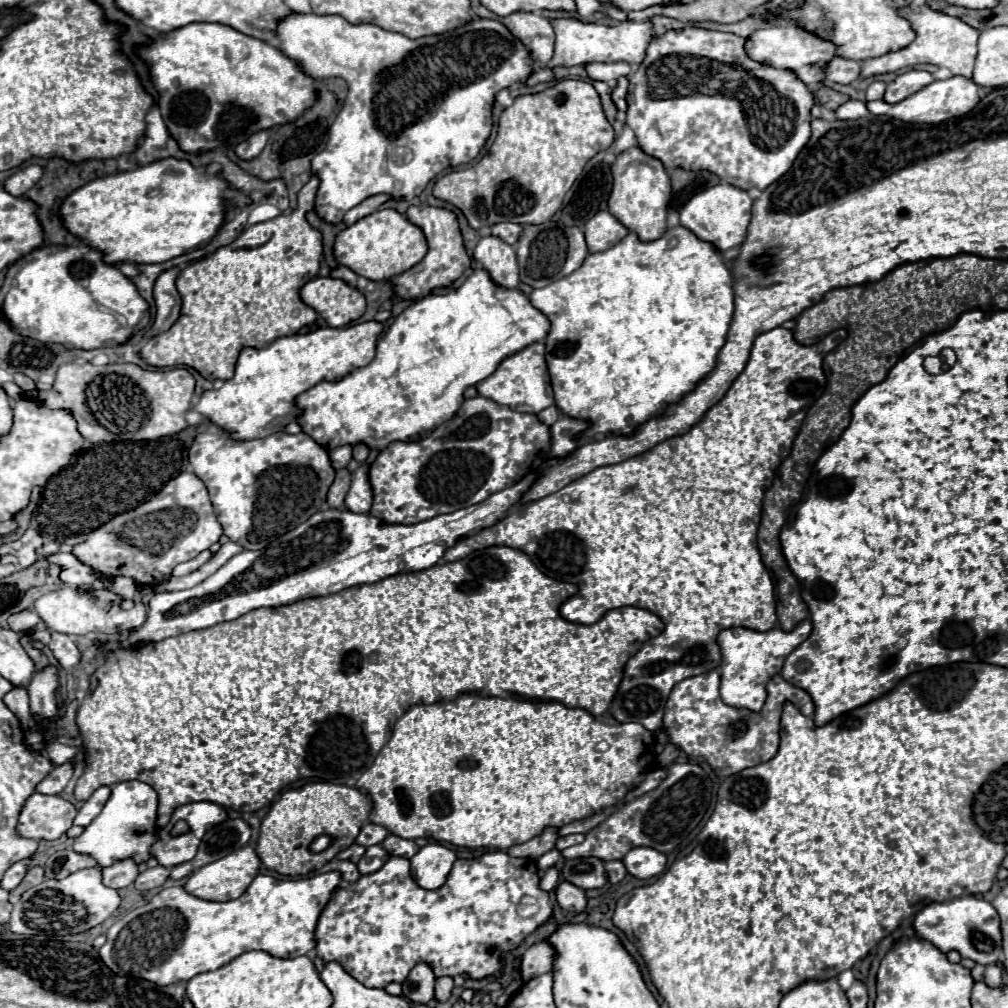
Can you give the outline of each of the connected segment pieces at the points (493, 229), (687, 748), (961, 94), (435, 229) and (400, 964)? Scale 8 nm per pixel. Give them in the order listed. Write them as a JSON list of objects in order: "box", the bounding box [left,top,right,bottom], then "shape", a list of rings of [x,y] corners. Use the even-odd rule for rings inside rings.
[{"box":[490,222,522,246],"shape":[[[502,222],[502,224],[494,224],[490,226],[490,234],[492,236],[498,236],[500,240],[504,240],[506,244],[514,246],[518,242],[518,236],[522,232],[522,226],[520,224],[510,224],[510,222]]]},{"box":[664,670,814,778],"shape":[[[710,670],[706,674],[686,678],[678,682],[666,702],[664,710],[664,730],[670,742],[680,746],[688,756],[702,756],[712,766],[718,778],[728,778],[746,768],[768,762],[776,756],[780,744],[780,718],[784,704],[794,704],[802,714],[814,714],[814,702],[808,692],[792,686],[782,676],[774,676],[768,686],[768,698],[762,712],[754,714],[750,710],[730,708],[720,698],[720,674]]]},{"box":[866,76,980,124],"shape":[[[952,76],[948,80],[936,80],[936,82],[928,84],[926,88],[922,88],[914,96],[908,96],[900,104],[892,106],[882,100],[876,100],[876,102],[866,102],[866,106],[874,116],[892,116],[892,118],[898,118],[898,120],[910,122],[910,124],[932,124],[932,122],[944,122],[948,118],[964,116],[970,110],[974,110],[978,106],[978,102],[980,102],[978,86],[970,78]]]},{"box":[396,206,470,298],"shape":[[[410,206],[406,210],[406,218],[416,224],[428,242],[428,254],[424,256],[424,260],[420,264],[416,264],[414,268],[406,270],[404,274],[396,276],[396,294],[400,298],[424,298],[426,294],[430,294],[434,288],[440,286],[448,286],[452,284],[456,278],[460,278],[464,274],[464,270],[470,268],[470,258],[464,250],[464,242],[462,242],[462,234],[458,230],[458,220],[456,216],[446,210],[446,208],[434,208],[434,206]]]},{"box":[316,852,554,988],"shape":[[[488,852],[480,858],[454,862],[450,880],[438,890],[420,888],[410,876],[408,858],[390,856],[390,860],[374,874],[360,876],[352,884],[344,884],[334,890],[332,898],[324,906],[316,926],[316,954],[322,962],[338,962],[352,978],[368,988],[384,988],[390,982],[404,982],[410,970],[424,962],[432,968],[436,978],[456,974],[468,974],[472,980],[484,980],[488,976],[502,976],[502,958],[516,950],[530,934],[546,924],[554,910],[544,892],[538,886],[538,868],[534,860],[512,858],[506,852]],[[522,896],[534,896],[538,900],[538,914],[522,918],[516,912]]]}]

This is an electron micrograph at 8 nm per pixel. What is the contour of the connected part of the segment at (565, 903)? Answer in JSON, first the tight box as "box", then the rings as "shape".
{"box":[556,882,586,914],"shape":[[[560,882],[556,888],[556,900],[558,906],[570,914],[580,914],[586,908],[586,894],[582,888],[570,884],[570,882]]]}

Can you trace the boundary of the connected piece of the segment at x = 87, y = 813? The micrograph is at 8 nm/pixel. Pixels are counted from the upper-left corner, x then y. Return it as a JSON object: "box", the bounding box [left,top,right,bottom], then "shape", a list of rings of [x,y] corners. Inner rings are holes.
{"box":[74,786,112,826],"shape":[[[110,786],[98,788],[98,790],[90,796],[90,800],[86,800],[86,802],[82,804],[82,808],[78,810],[78,814],[76,814],[76,818],[74,818],[74,824],[78,824],[78,826],[88,826],[88,824],[102,812],[106,800],[110,798],[110,792],[112,792]]]}

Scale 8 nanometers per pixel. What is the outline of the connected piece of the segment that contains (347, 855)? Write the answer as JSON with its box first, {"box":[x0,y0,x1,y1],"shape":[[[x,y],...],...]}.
{"box":[338,844,366,864],"shape":[[[352,844],[352,846],[348,846],[346,850],[342,850],[342,852],[338,854],[338,858],[340,858],[340,860],[350,860],[350,862],[358,864],[360,858],[364,856],[364,852],[366,852],[364,846],[360,846],[360,844]]]}

